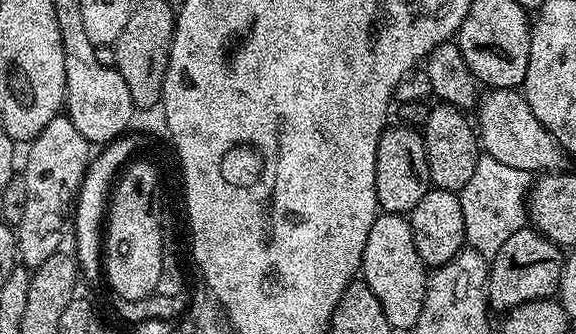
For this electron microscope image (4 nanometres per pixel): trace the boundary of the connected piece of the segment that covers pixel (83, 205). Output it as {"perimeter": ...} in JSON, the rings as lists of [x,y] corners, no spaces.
{"perimeter":[[[135,132],[126,134],[124,136],[117,137],[116,140],[110,141],[109,144],[107,144],[100,152],[102,152],[98,157],[97,155],[90,161],[89,168],[85,172],[84,180],[81,183],[80,186],[80,193],[77,196],[77,204],[74,208],[74,223],[73,223],[73,235],[75,234],[75,250],[73,250],[74,257],[78,263],[78,271],[80,272],[80,275],[85,279],[85,277],[89,280],[95,280],[98,278],[100,279],[102,270],[103,270],[103,223],[107,216],[107,209],[109,205],[109,199],[112,193],[112,189],[114,187],[116,178],[118,177],[118,174],[122,171],[122,168],[133,158],[131,157],[137,150],[143,149],[147,144],[146,138],[141,135],[137,134],[135,135]]]}

